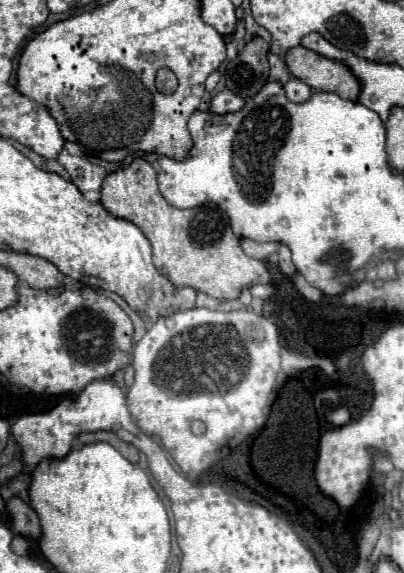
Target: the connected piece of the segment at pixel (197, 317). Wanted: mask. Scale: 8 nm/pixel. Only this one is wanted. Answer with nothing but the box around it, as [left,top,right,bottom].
[126,308,280,478]

